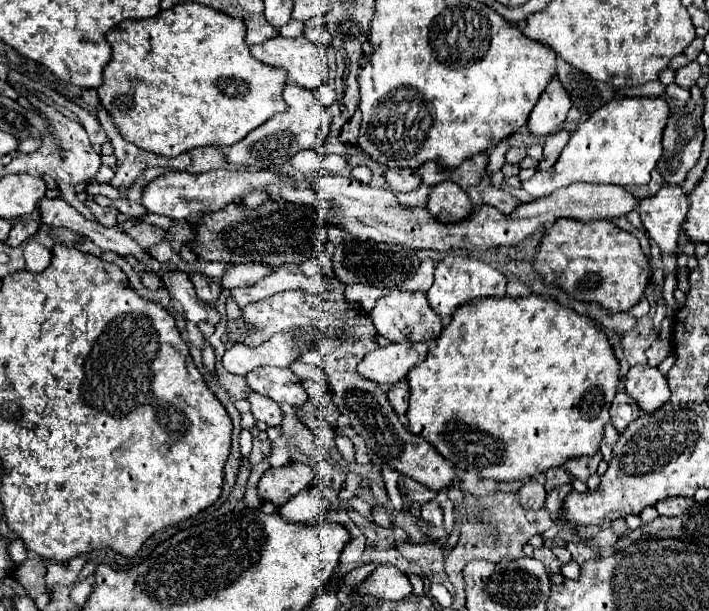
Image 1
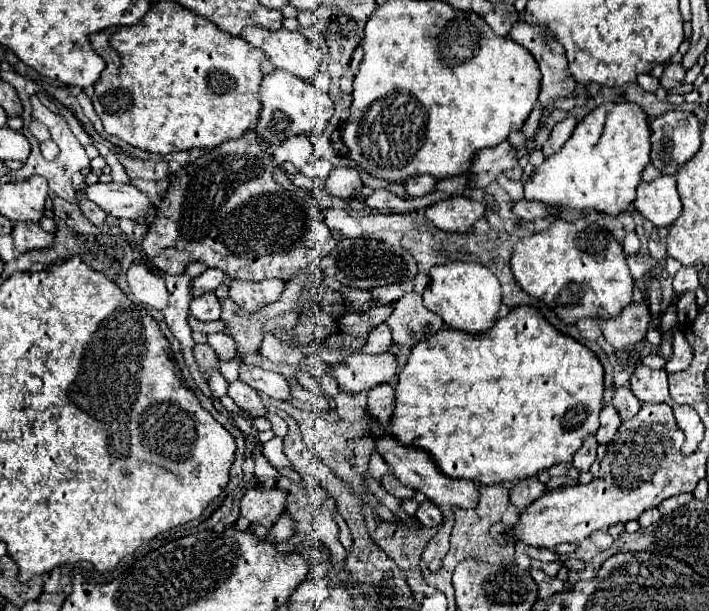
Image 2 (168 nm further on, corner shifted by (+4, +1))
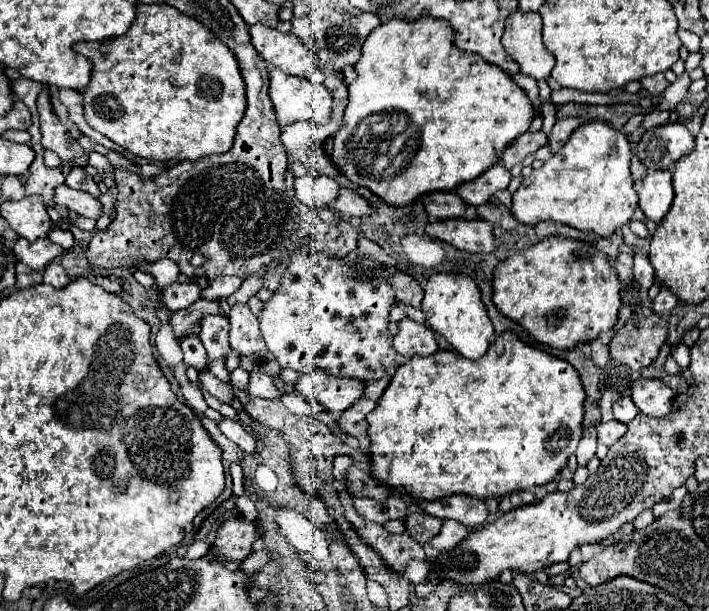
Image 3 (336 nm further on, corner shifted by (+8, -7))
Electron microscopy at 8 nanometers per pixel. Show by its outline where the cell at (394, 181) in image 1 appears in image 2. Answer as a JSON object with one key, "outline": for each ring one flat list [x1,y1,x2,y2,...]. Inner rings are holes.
{"outline":[[426,176,426,178,410,178,410,182,406,182,406,192,410,198,422,198,428,196,430,192,434,192,434,184,436,180]]}

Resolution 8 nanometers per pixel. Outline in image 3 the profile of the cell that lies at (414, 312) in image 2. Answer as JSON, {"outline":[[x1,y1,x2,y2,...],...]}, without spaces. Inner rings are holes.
{"outline":[[402,318,398,322,398,334,394,336,392,346,404,358,412,358,416,354,418,356,430,356,438,350,436,334,428,326,418,324,410,318]]}

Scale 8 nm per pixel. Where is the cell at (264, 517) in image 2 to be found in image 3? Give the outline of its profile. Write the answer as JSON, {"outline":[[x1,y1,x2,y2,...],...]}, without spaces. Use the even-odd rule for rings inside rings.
{"outline":[[234,516,220,524,220,530,212,544,212,554,218,558,226,558,228,562,240,562,252,552,252,544,258,536,260,534,256,520]]}

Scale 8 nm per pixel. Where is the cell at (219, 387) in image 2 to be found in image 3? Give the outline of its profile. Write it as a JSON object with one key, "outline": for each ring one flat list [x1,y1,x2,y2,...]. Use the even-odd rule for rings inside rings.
{"outline":[[206,316,200,322,198,338,208,352,208,364,226,356,228,370,232,372,239,366,240,357,228,346,228,318,226,316]]}

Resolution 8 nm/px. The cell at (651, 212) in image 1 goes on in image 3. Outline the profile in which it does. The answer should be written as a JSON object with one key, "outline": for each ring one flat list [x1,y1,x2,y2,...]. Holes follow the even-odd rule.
{"outline":[[656,170,650,172,644,180,634,182,634,190,638,194,638,208,652,222,660,222,672,206,674,190,672,190,672,172]]}

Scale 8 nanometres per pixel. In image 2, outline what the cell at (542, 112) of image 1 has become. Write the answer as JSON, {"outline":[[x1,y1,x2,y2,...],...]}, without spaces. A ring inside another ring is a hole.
{"outline":[[518,20,510,30,510,38,524,46,538,62,542,72,542,106,554,104,558,98,564,98,570,90,576,88,576,82,570,78,570,74,566,74,566,56,562,44,548,34,546,26,534,26]]}

